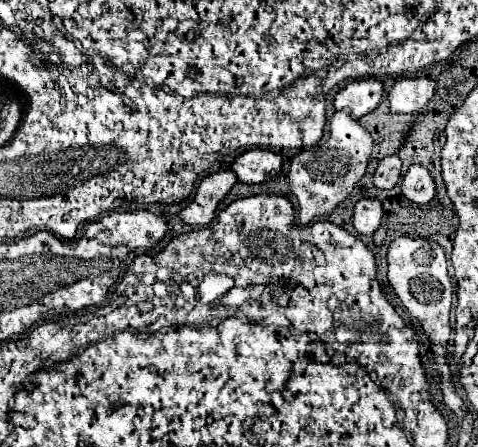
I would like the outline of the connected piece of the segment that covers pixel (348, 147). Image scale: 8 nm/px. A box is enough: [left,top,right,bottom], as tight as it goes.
[287,110,373,226]

